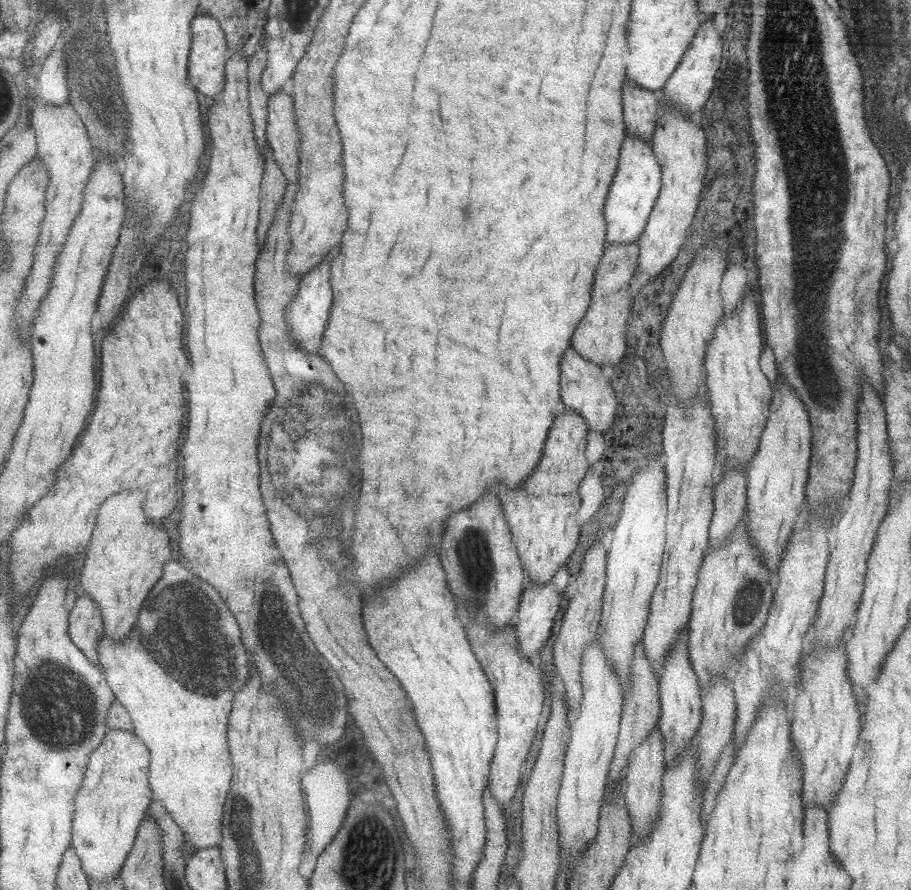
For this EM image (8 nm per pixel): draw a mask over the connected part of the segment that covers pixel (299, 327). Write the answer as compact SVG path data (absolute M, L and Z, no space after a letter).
M337 248L326 256L323 264L317 265L312 271L303 276L299 292L289 309L287 309L287 321L294 339L313 354L321 353L329 318L335 303L336 296L332 285L332 266L338 253L339 250Z

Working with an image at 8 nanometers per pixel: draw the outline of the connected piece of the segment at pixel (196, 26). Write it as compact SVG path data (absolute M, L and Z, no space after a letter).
M209 14L196 16L192 22L192 51L190 54L189 76L191 85L207 97L216 99L222 95L226 85L226 68L231 48L228 36L220 20Z

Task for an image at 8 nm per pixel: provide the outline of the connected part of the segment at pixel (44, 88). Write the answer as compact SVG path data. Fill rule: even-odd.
M60 45L43 62L41 70L36 74L38 100L53 106L65 106L70 102L70 88L67 84L66 72L68 54Z

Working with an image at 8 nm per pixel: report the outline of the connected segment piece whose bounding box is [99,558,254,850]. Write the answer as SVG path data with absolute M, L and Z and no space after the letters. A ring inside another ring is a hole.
M176 558L166 564L163 578L145 600L137 628L133 627L129 640L116 643L107 634L100 640L102 669L111 688L117 692L117 700L121 700L131 712L135 732L152 752L149 786L153 790L153 801L161 800L173 813L187 841L193 843L196 850L217 847L224 839L225 804L229 800L234 775L229 718L237 692L241 692L241 688L249 684L249 678L253 676L253 654L244 641L241 642L239 626L238 618L216 587ZM155 656L165 658L165 662L157 662Z

